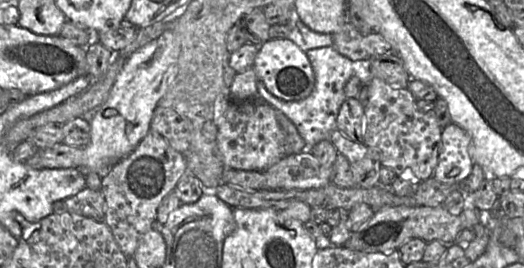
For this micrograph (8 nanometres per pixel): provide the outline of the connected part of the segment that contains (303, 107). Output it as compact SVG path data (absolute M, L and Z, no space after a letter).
M333 46L310 49L306 52L306 56L315 75L315 85L308 97L298 101L279 99L271 94L261 81L257 81L257 97L279 109L293 122L305 142L303 152L310 152L318 142L329 140L330 134L337 129L337 116L341 105L346 100L344 87L354 76L354 70L353 61L339 54Z

